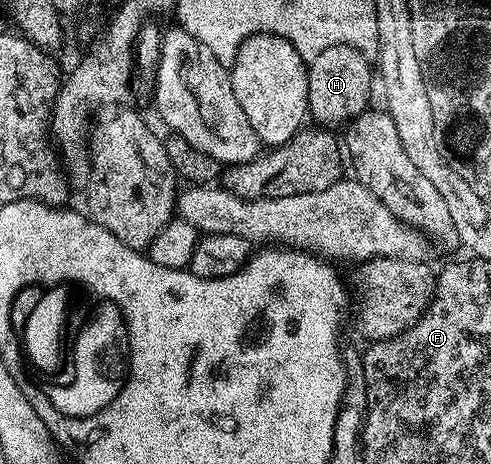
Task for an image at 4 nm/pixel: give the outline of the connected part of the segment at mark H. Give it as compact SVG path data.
M344 43L343 45L331 45L331 49L323 49L323 53L319 53L319 57L308 64L307 70L309 73L307 111L310 116L313 114L314 124L325 129L333 129L336 128L336 123L348 124L370 106L369 94L372 93L373 87L375 91L375 75L371 70L370 60L363 53L356 51L352 45Z

